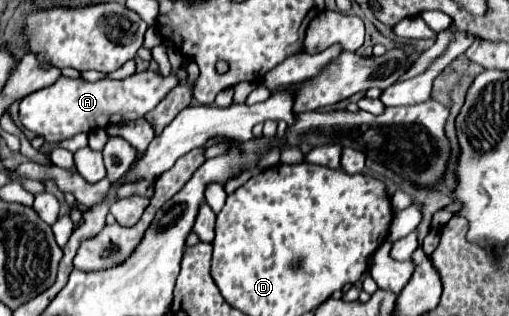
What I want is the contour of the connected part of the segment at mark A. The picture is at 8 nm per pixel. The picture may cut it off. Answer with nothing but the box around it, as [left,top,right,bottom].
[20,72,180,142]

